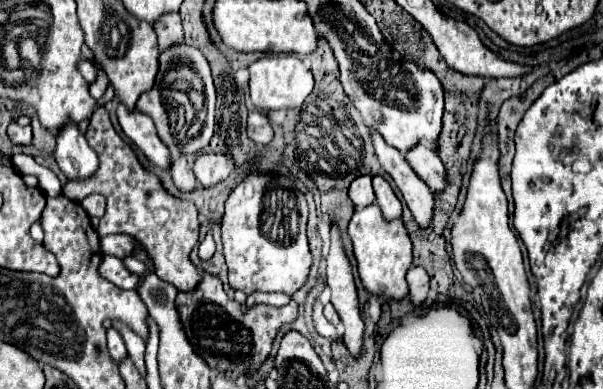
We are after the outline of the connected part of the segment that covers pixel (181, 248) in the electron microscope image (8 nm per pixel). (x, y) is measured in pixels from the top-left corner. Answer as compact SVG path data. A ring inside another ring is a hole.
M99 108L91 116L91 124L85 132L87 142L99 156L99 168L93 176L83 180L69 180L63 186L63 196L69 200L81 202L85 196L99 192L107 198L107 210L103 218L99 220L97 234L101 238L109 234L129 234L137 238L141 244L145 244L149 258L153 258L155 274L175 286L179 292L191 292L197 288L197 284L203 280L203 274L191 264L189 252L199 240L199 212L197 206L189 200L181 200L171 196L157 174L147 172L135 150L121 140L121 136L115 132L109 112L105 108ZM165 208L169 210L169 218L165 222L155 220L155 210Z

